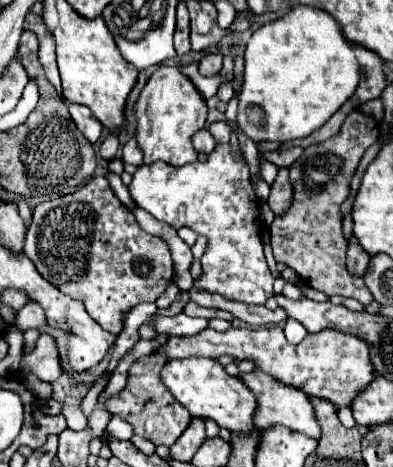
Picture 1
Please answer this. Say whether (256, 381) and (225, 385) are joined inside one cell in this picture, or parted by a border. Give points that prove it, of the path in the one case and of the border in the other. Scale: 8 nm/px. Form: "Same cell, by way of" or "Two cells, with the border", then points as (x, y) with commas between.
Two cells, with the border (241, 377), (242, 382), (252, 390), (257, 398), (257, 410), (254, 420), (258, 430)

